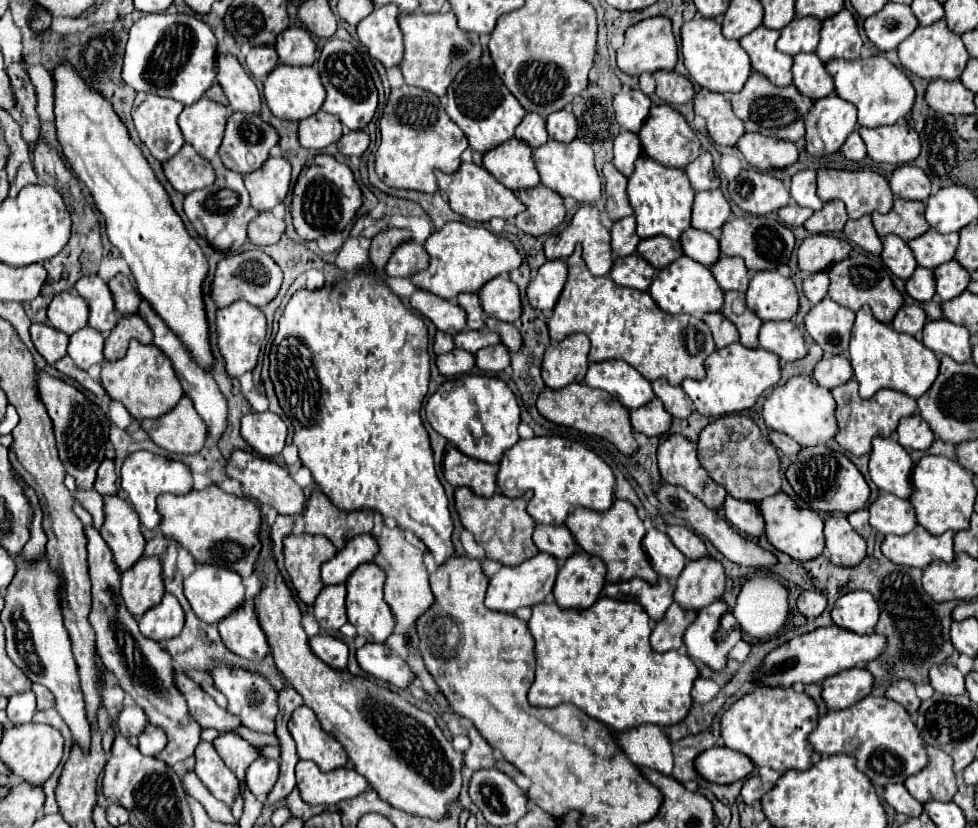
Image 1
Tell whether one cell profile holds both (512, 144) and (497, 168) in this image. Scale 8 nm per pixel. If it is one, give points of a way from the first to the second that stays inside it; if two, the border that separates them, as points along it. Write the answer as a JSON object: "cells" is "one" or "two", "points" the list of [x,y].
{"cells":"one","points":[[511,159]]}

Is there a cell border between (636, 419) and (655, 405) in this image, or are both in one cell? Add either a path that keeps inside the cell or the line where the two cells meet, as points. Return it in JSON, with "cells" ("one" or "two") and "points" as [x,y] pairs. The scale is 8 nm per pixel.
{"cells":"one","points":[[649,414]]}

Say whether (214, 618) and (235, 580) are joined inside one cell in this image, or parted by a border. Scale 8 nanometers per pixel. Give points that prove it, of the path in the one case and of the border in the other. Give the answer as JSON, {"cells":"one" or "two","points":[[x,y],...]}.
{"cells":"one","points":[[222,600]]}

